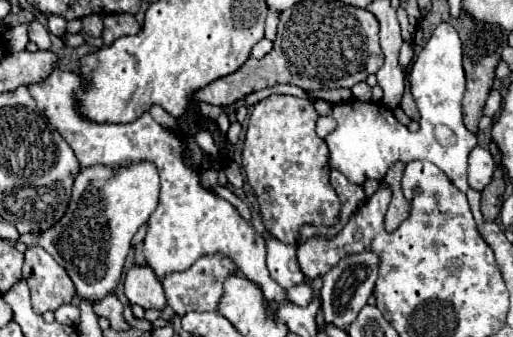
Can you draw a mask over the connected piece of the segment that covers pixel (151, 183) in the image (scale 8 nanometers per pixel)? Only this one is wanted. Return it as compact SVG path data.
M137 161L125 167L83 167L73 183L71 201L61 221L57 221L49 231L21 235L19 241L25 245L39 245L49 251L75 283L77 295L95 301L115 291L131 239L155 211L157 197L159 175L151 161Z

